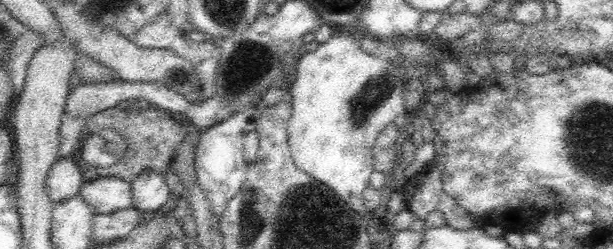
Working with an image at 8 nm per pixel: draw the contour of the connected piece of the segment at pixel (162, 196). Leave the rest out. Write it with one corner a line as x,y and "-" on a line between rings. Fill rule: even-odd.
144,169
131,182
131,187
134,208
144,217
160,213
171,194
165,177
153,169

